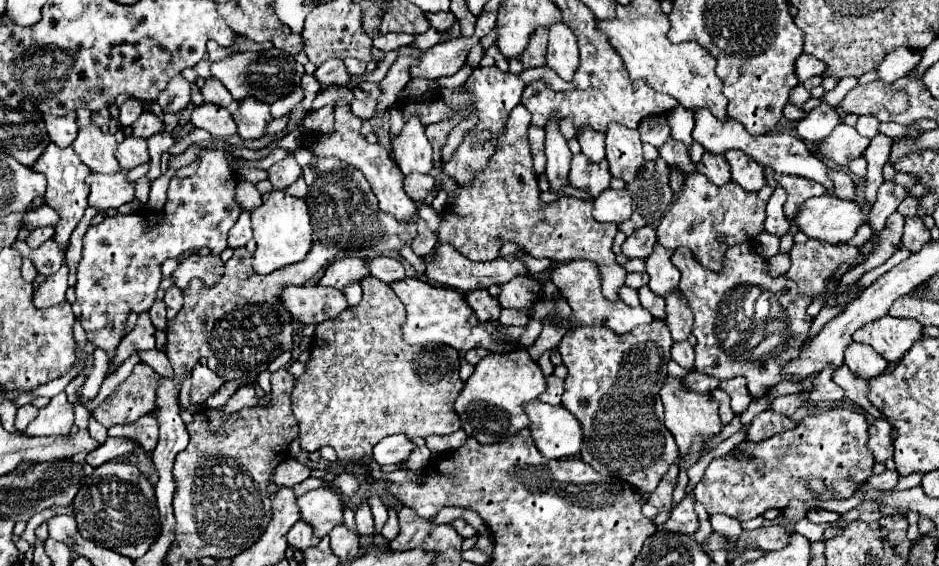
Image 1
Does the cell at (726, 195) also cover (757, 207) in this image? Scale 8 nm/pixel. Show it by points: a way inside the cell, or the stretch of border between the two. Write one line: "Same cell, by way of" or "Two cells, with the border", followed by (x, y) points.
Same cell, by way of (748, 211)

